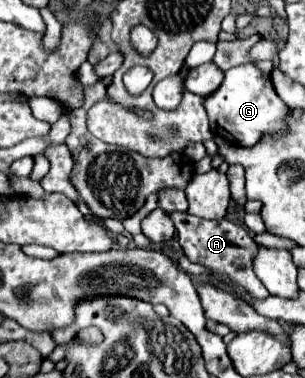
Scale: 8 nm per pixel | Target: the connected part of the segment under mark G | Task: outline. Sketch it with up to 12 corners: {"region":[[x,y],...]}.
{"region":[[256,65],[206,97],[212,131],[238,147],[282,133],[288,105]]}

